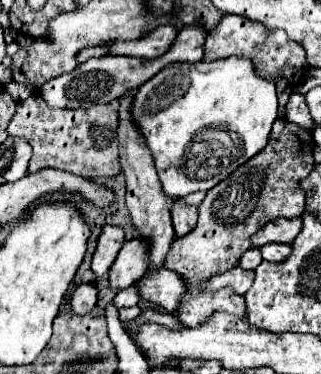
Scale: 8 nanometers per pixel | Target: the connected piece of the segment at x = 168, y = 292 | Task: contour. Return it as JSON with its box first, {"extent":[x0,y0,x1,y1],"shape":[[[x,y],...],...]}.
{"extent":[138,268,188,312],"shape":[[[160,268],[156,272],[148,272],[144,280],[138,284],[140,294],[166,312],[176,312],[180,308],[180,298],[188,292],[186,278],[176,274],[174,270]]]}

